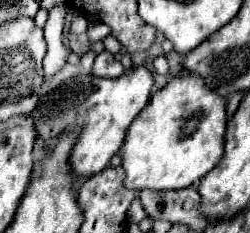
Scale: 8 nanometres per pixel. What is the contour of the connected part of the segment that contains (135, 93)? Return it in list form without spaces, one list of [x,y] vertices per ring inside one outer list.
[[[133,67],[125,71],[117,79],[99,79],[95,75],[79,75],[55,91],[47,93],[41,103],[31,113],[35,121],[37,135],[45,141],[45,147],[53,147],[57,135],[67,127],[83,127],[81,137],[77,139],[71,151],[71,169],[75,175],[95,175],[103,171],[111,157],[119,151],[125,141],[129,125],[137,119],[137,115],[145,109],[151,99],[153,75],[147,67]]]

